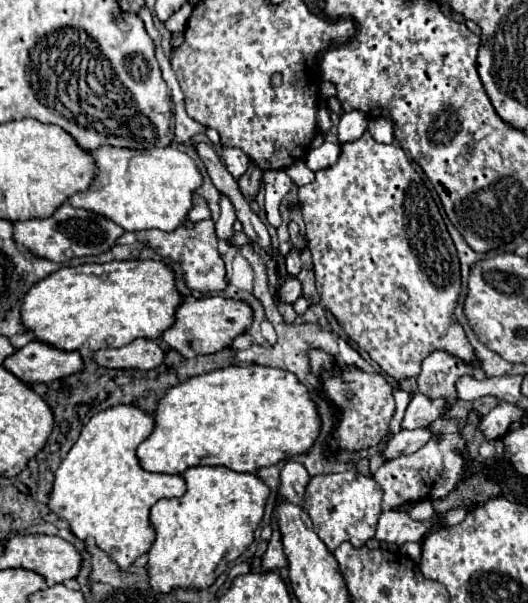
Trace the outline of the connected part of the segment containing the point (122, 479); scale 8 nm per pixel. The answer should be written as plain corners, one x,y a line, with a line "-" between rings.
114,405
114,407
108,407
100,413
96,413
82,427
78,441
74,443
74,447
70,449
70,453
58,467
50,503
48,503
50,509
60,519
66,519
70,523
70,529
78,539
84,541
86,537
92,535
96,539
96,545
102,551
106,551
108,555
112,555
112,559
116,559
116,563
120,563
120,567
124,567
124,569
128,569
136,557
150,551
150,547
156,539
156,531
150,523
150,507
162,497
182,497
186,491
186,483
184,483
182,475
150,473
140,467
136,449
152,433
154,423
156,421
154,421
152,413
144,411
138,405

